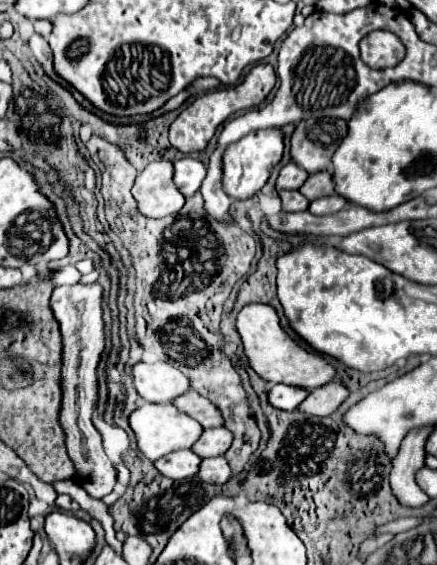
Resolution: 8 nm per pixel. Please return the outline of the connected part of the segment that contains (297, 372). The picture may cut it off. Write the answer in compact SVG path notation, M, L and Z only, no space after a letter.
M246 304L236 318L236 332L240 334L244 354L250 362L250 368L270 384L290 384L296 388L304 388L306 392L328 384L334 378L334 368L324 360L324 356L316 352L308 352L298 346L278 322L278 314L268 304Z

